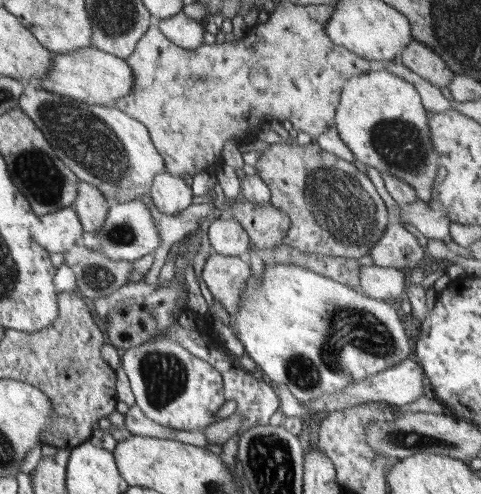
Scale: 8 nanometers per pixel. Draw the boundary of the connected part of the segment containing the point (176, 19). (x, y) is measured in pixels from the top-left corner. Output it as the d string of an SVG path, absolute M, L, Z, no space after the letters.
M179 12L166 20L156 20L159 29L175 45L185 50L194 50L204 43L203 22L196 22L194 19Z

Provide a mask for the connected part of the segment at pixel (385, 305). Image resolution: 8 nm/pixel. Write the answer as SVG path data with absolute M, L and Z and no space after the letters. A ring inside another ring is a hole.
M295 264L266 265L260 285L252 272L241 294L239 310L232 314L232 320L235 335L265 378L270 378L274 386L282 384L288 388L301 404L306 400L340 393L351 382L362 382L381 370L404 362L413 354L402 318L390 301L368 298L348 284Z

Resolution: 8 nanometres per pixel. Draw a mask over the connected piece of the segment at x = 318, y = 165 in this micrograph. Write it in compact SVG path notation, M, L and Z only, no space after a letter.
M316 139L308 145L298 145L296 142L270 144L257 165L260 177L271 190L270 204L279 208L291 220L290 230L282 243L298 248L303 253L332 255L336 258L349 258L355 261L371 253L375 242L382 238L387 226L392 221L390 214L376 187L363 171L359 163L348 162L333 153L324 151Z

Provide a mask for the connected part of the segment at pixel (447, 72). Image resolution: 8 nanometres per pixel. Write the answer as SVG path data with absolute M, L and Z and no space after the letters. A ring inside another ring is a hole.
M413 38L399 55L400 62L435 87L446 88L454 78L454 72L431 48Z

